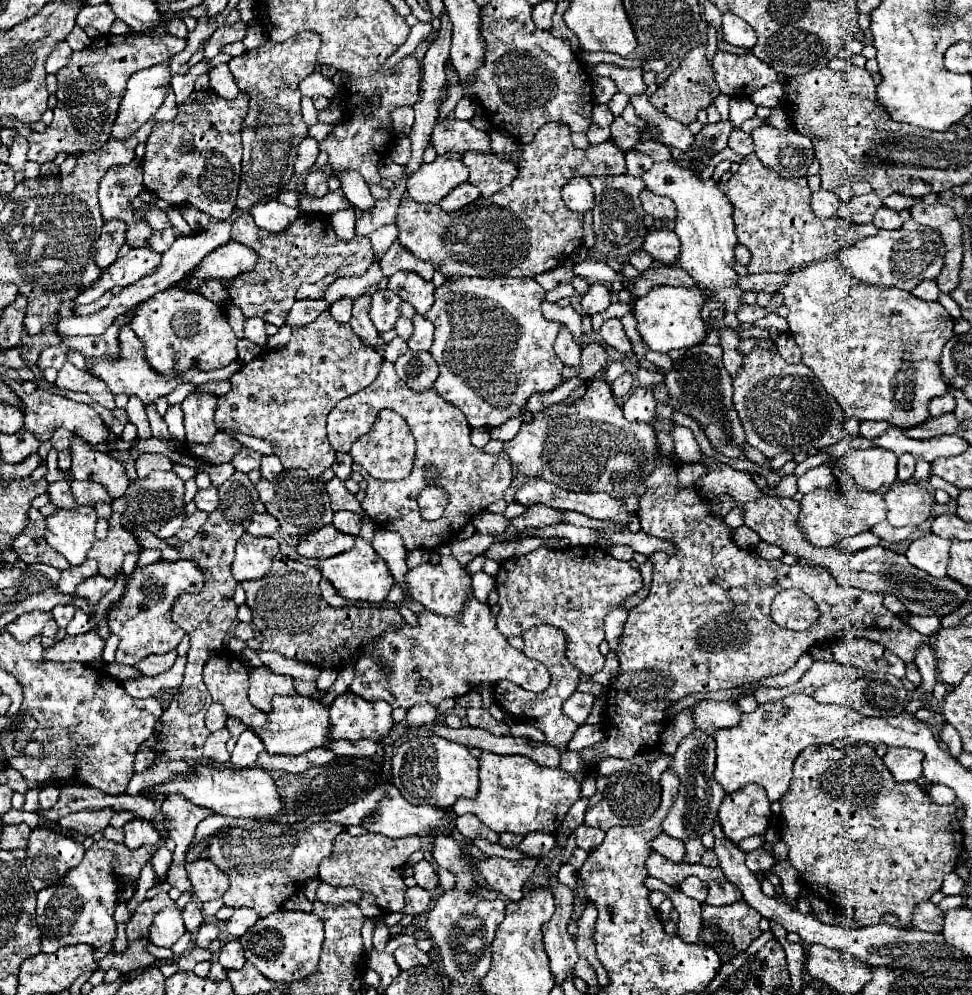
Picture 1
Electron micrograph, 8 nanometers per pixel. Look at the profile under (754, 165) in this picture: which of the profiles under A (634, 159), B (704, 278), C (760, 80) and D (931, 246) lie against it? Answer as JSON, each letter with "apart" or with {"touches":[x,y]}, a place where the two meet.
{"A":"apart","B":{"touches":[732,206]},"C":"apart","D":{"touches":[858,239]}}

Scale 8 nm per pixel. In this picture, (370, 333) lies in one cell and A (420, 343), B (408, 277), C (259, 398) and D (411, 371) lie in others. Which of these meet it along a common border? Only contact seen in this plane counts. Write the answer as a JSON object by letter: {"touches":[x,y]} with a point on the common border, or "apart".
{"A":"apart","B":"apart","C":{"touches":[359,338]},"D":"apart"}

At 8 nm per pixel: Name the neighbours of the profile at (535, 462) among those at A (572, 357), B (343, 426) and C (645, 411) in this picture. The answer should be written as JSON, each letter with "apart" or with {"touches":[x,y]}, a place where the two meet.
{"A":"apart","B":{"touches":[511,472]},"C":{"touches":[632,421]}}

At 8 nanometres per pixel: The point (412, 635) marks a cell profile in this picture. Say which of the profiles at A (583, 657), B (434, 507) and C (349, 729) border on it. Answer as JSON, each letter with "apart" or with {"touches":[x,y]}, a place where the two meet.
{"A":{"touches":[498,628]},"B":"apart","C":{"touches":[370,700]}}

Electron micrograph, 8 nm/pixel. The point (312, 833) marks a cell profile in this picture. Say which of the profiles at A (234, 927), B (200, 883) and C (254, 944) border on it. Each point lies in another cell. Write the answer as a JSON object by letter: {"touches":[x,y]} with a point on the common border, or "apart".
{"A":{"touches":[249,908]},"B":{"touches":[223,873]},"C":{"touches":[270,913]}}

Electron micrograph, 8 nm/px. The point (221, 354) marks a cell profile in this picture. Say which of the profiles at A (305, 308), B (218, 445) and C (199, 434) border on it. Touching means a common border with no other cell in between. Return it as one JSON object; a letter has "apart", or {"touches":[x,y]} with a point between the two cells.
{"A":"apart","B":"apart","C":"apart"}

